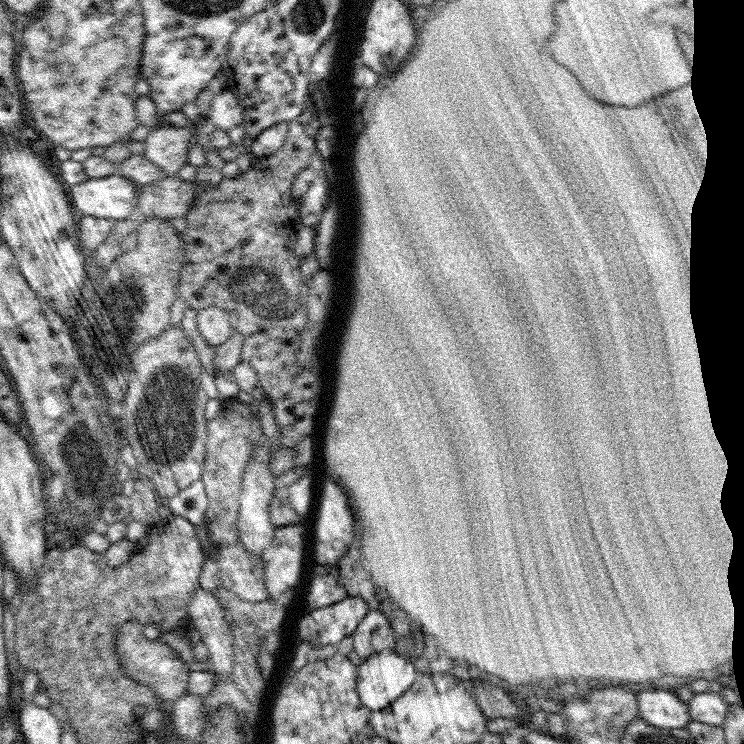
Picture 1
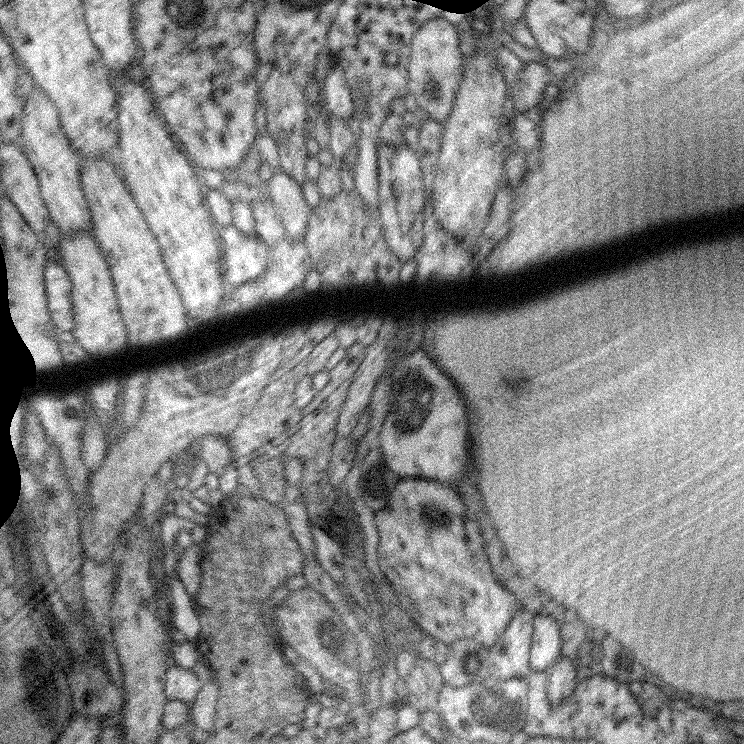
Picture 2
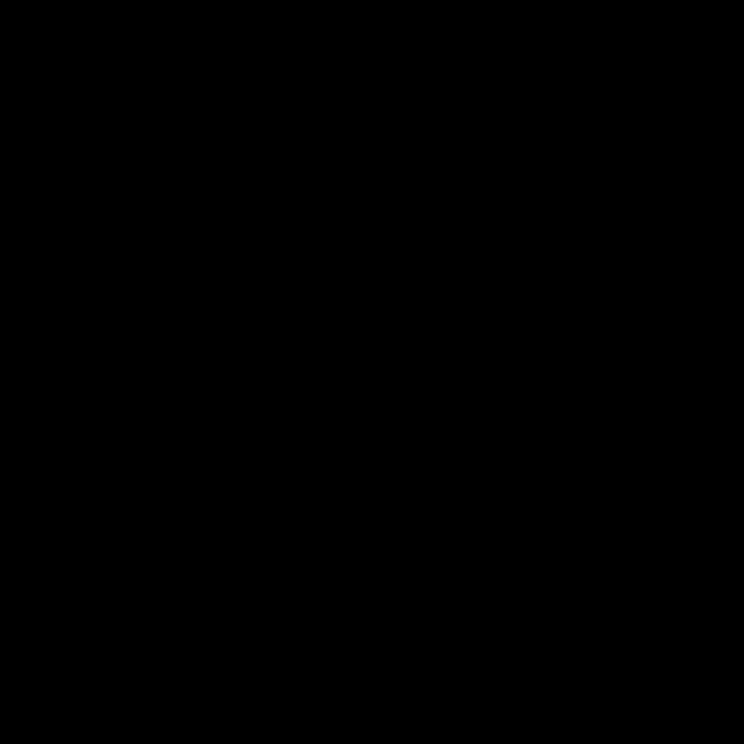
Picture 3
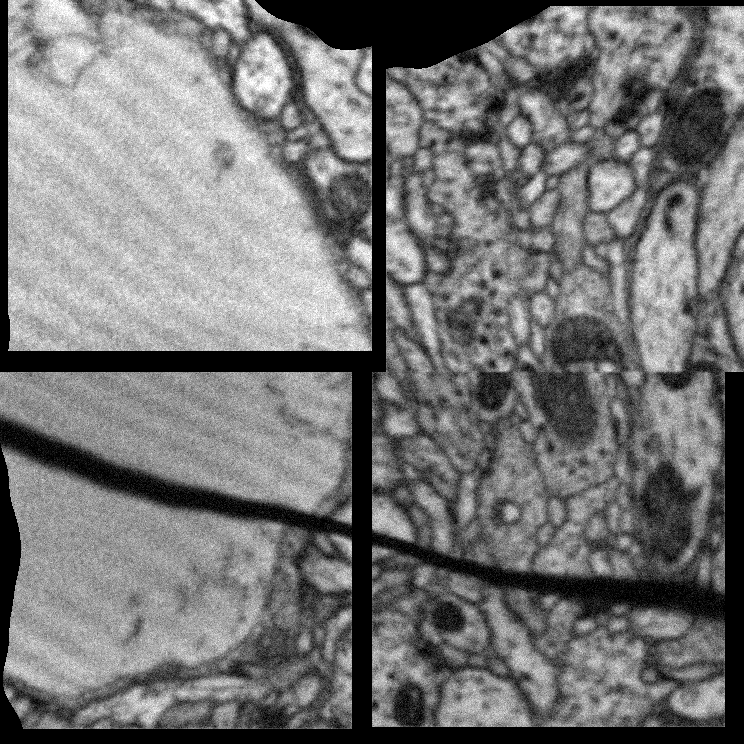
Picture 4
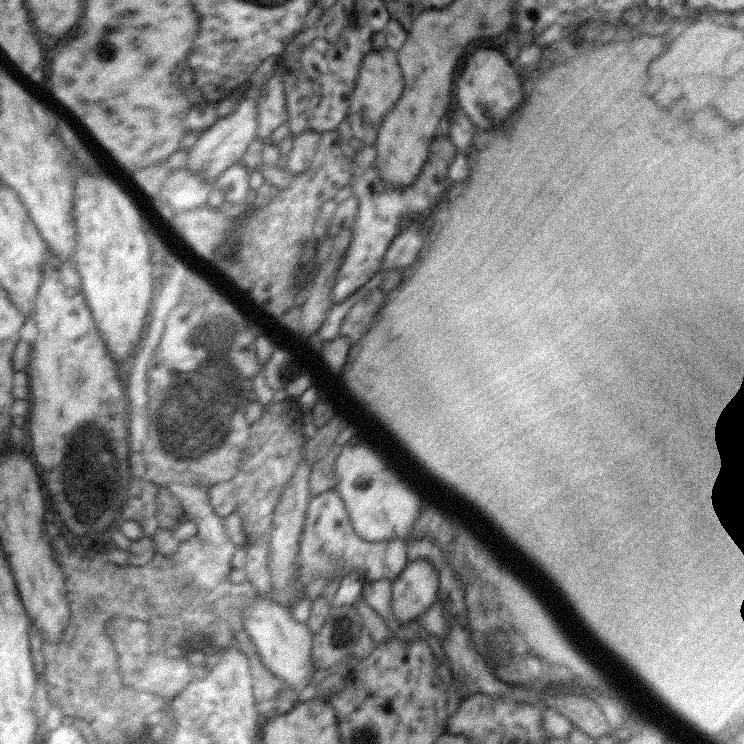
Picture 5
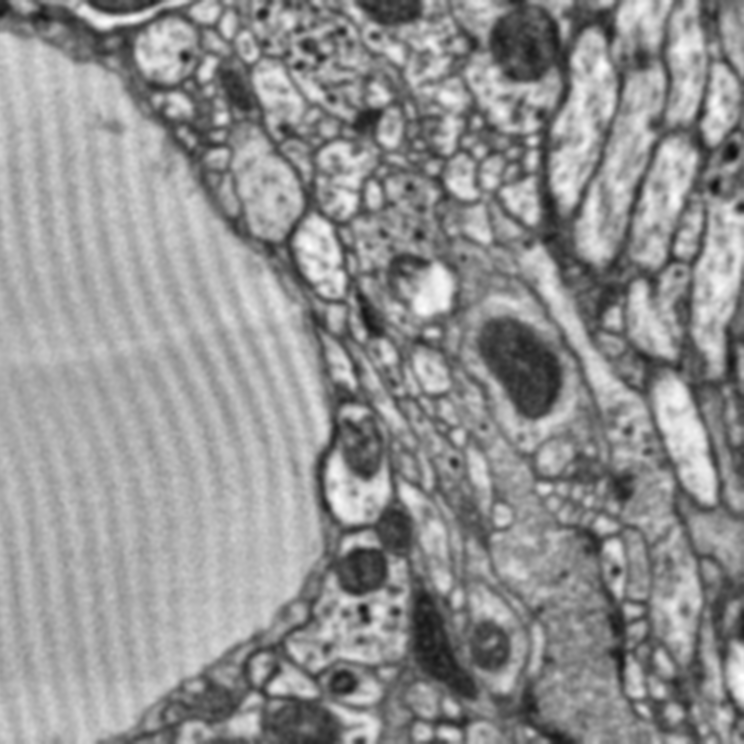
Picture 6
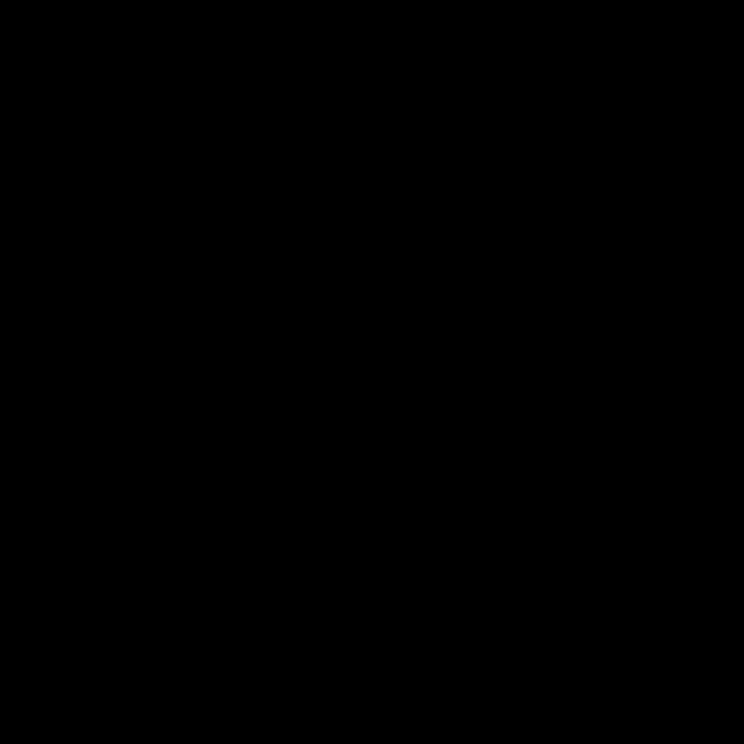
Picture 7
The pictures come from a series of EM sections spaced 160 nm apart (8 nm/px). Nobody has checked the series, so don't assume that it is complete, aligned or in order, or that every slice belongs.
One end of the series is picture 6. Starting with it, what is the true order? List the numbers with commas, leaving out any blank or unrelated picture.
6, 2, 1, 5, 4

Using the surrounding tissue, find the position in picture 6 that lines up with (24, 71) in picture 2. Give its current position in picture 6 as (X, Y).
(688, 23)

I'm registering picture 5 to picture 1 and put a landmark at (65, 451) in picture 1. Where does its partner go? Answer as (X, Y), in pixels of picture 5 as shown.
(70, 445)

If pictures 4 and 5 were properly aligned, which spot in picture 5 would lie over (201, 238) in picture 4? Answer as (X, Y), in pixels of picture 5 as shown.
(542, 253)

